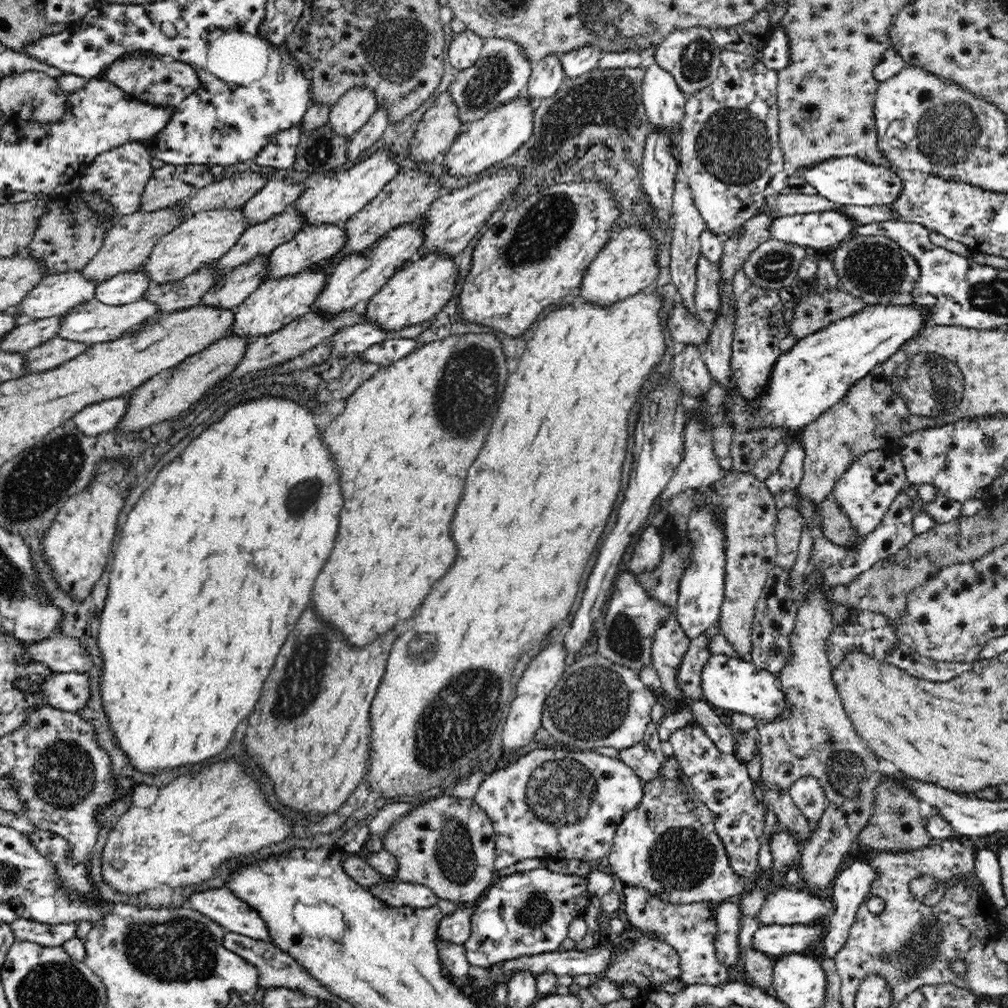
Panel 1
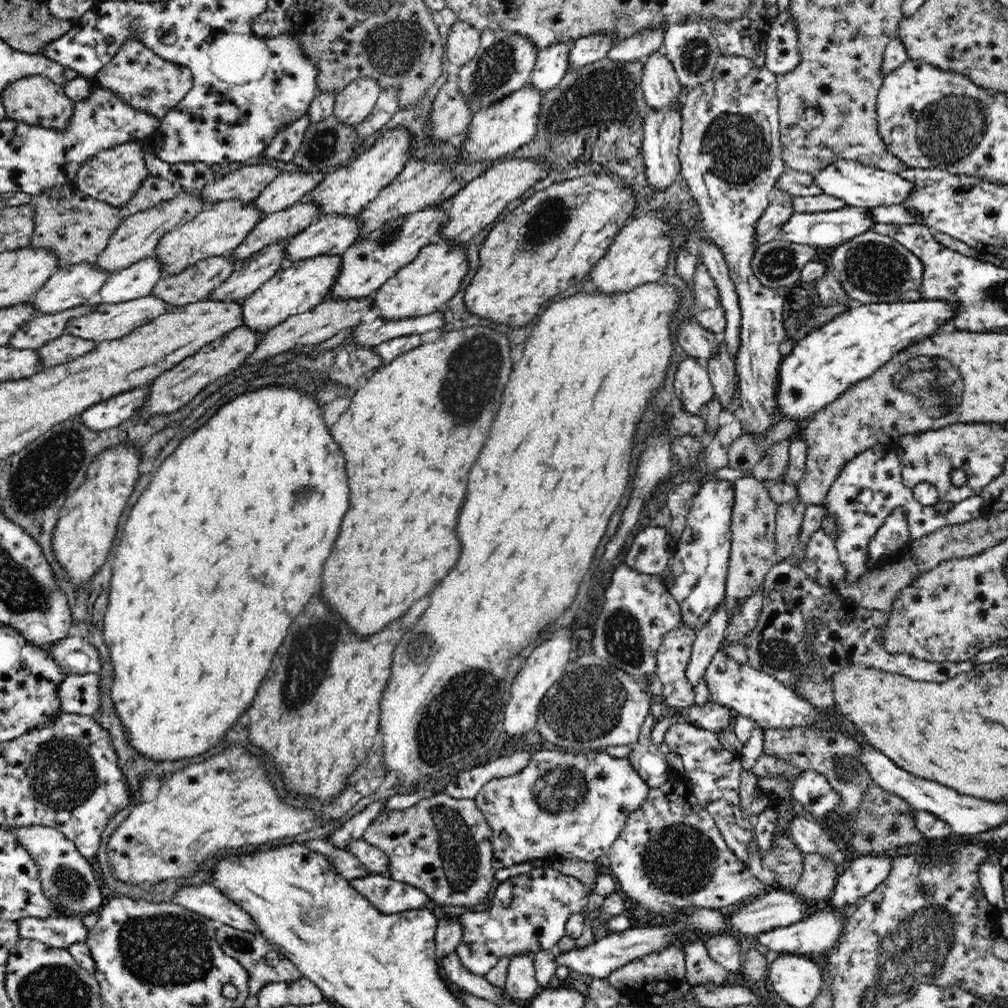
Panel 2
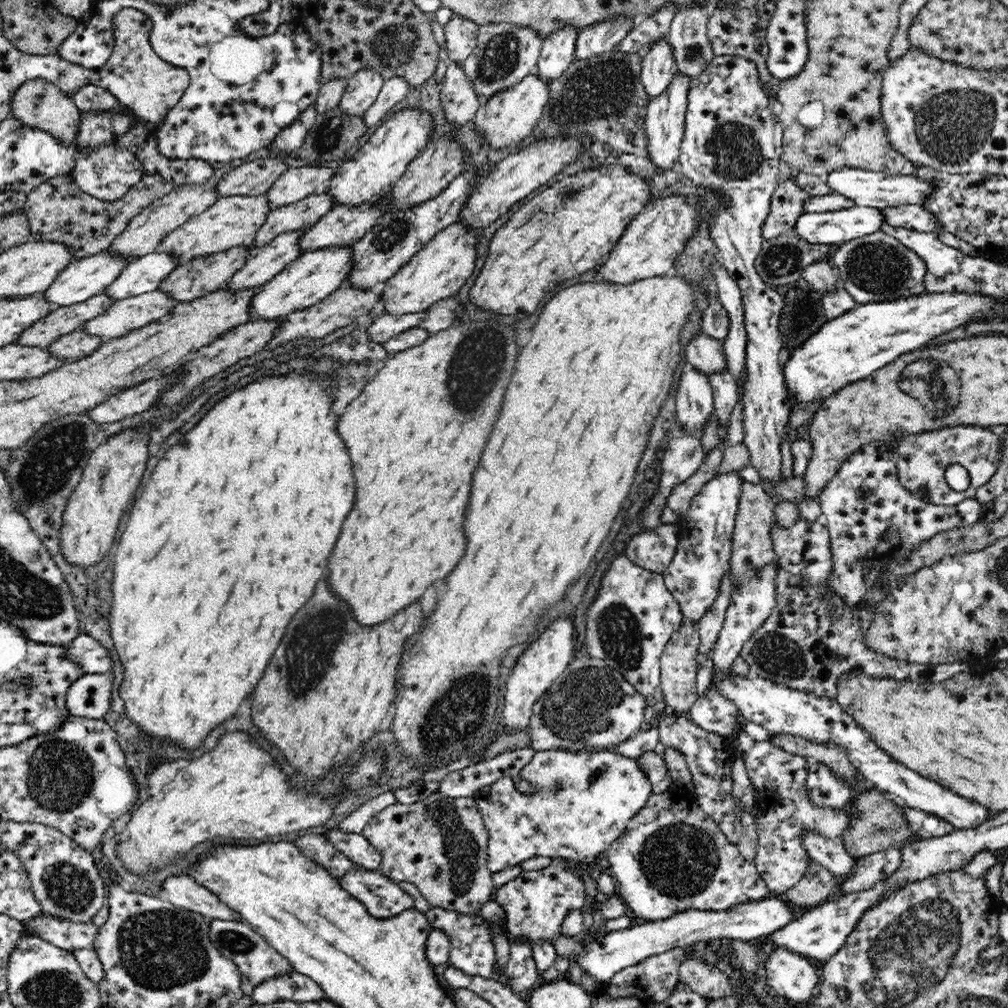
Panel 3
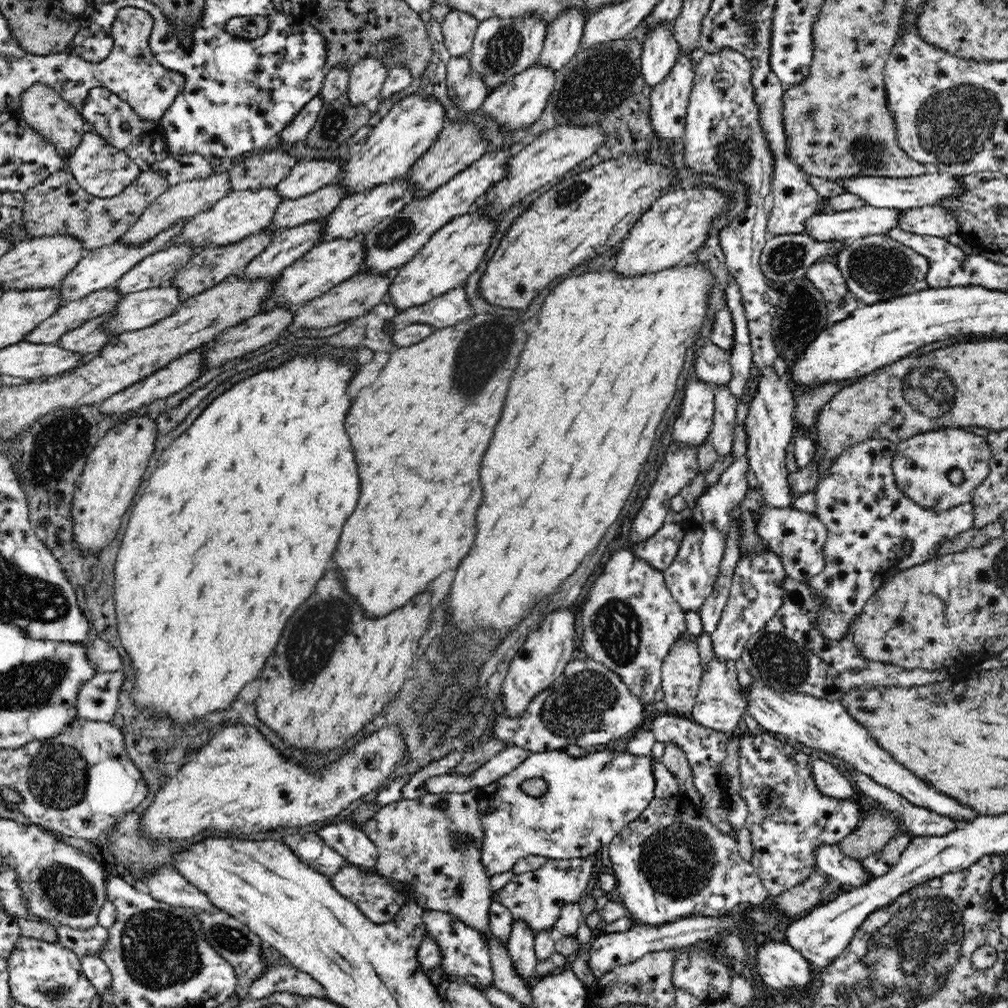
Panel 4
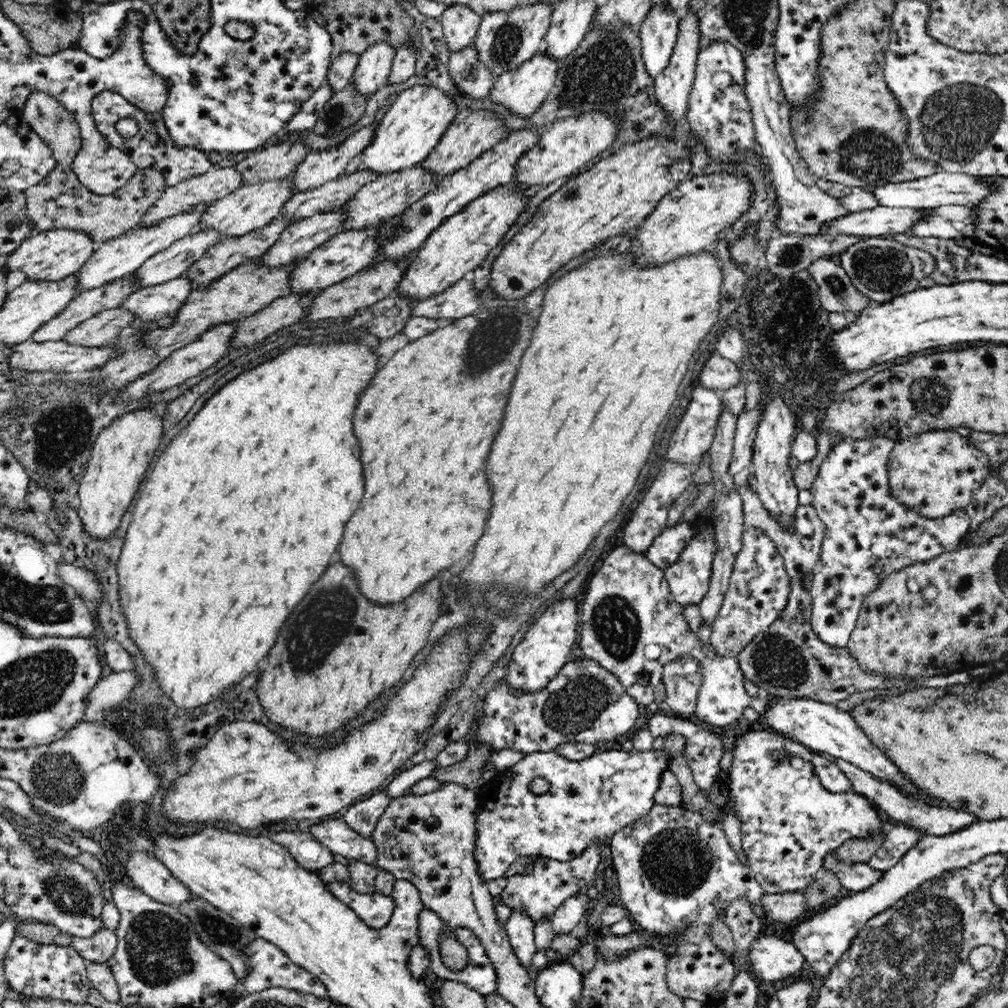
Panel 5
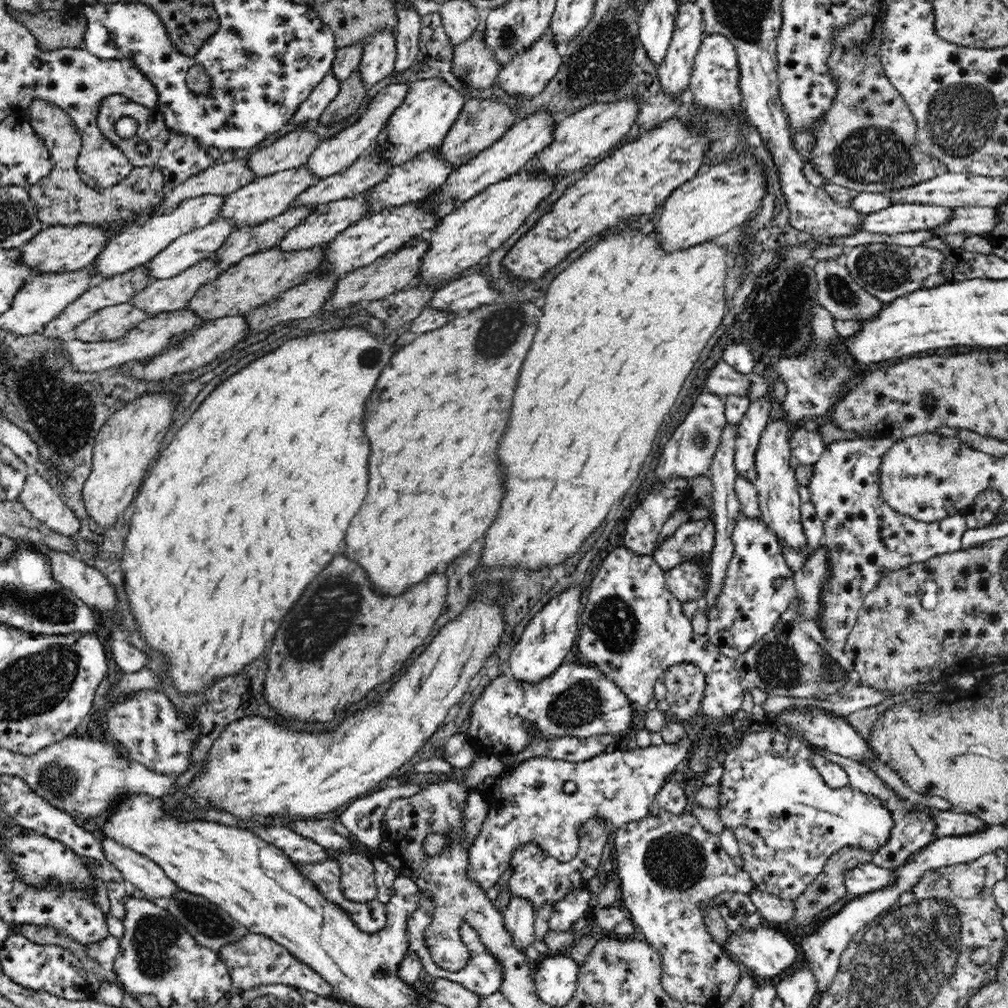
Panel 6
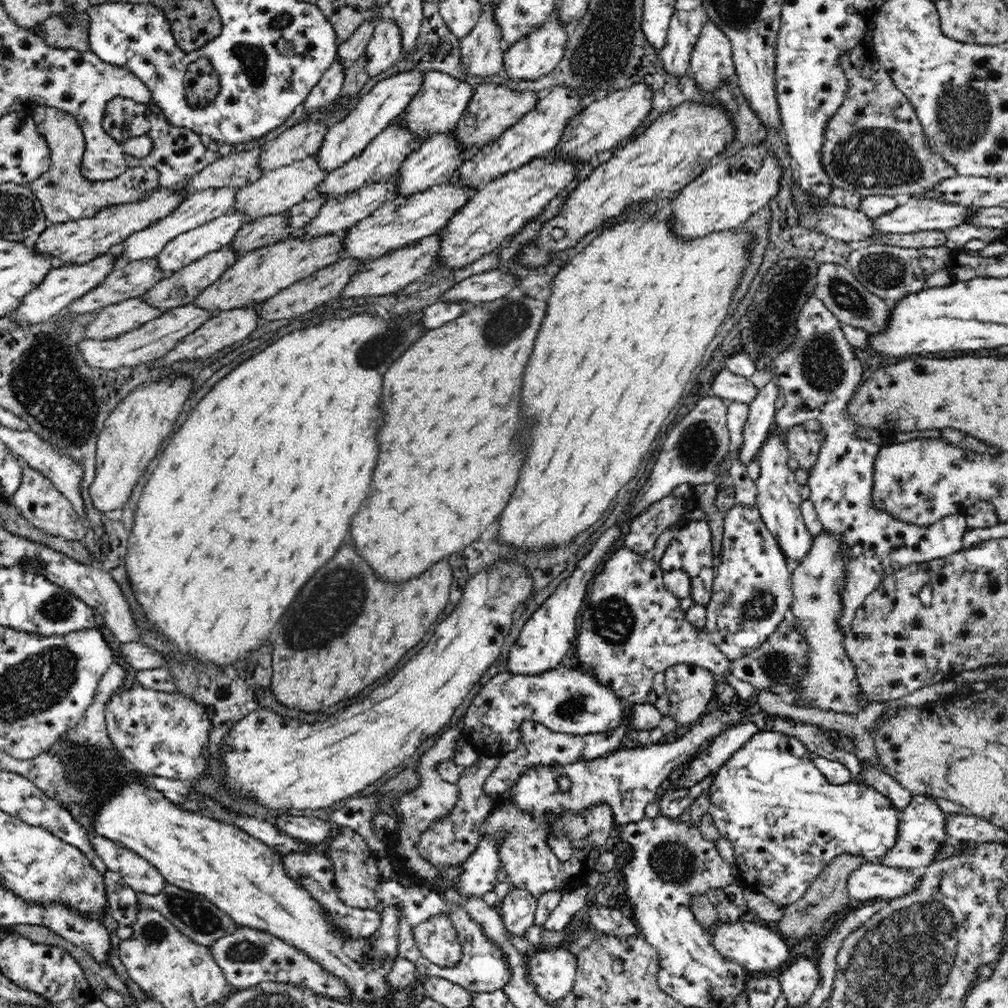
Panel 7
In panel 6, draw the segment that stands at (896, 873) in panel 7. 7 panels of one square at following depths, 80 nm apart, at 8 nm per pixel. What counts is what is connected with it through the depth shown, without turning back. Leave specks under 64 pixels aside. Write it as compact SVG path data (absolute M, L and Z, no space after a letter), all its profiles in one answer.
M872 862L858 865L845 872L845 887L855 897L882 890L894 883L895 876L892 869L880 868Z

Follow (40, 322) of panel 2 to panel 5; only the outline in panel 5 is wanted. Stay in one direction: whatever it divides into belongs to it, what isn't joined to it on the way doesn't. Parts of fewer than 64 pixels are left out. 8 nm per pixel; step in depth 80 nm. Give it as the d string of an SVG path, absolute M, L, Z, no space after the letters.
M127 275L116 278L110 283L104 283L100 287L82 291L66 305L61 314L42 325L33 334L32 340L37 343L63 340L66 334L80 323L104 310L120 307L126 297L138 288L138 284L140 279L136 275Z

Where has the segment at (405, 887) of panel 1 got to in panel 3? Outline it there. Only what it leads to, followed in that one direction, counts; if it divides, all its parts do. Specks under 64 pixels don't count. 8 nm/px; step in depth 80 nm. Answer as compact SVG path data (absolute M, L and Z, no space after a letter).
M352 867L338 877L338 884L378 920L386 920L408 907L414 907L414 898L380 871Z

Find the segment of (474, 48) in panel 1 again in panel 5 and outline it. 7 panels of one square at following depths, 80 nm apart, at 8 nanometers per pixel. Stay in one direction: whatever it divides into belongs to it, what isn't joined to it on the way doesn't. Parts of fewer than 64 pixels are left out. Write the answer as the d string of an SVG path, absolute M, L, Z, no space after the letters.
M452 3L441 15L444 39L451 53L470 46L477 36L481 15L476 14L465 3Z

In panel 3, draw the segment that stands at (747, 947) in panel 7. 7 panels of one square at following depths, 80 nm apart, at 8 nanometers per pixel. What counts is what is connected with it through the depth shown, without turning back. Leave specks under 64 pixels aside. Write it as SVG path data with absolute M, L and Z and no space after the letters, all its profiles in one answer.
M774 947L771 954L763 962L766 970L766 980L774 992L780 997L791 1001L793 1005L807 1002L812 998L816 984L820 978L820 972L810 964L809 959L785 947Z

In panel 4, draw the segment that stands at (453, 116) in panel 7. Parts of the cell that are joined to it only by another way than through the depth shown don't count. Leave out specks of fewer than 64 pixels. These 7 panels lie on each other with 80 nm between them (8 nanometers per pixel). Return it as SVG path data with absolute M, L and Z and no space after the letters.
M410 94L396 100L394 107L371 130L365 143L344 162L342 169L346 172L340 183L344 183L345 190L348 190L345 196L358 194L376 183L388 183L407 176L414 162L434 144L439 132L447 126L444 120L446 111L431 94Z

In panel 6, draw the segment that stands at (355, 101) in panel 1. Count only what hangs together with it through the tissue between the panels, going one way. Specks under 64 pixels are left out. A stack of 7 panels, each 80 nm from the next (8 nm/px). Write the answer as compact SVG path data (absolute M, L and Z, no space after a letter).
M378 30L378 33L364 45L358 72L366 87L385 80L394 73L397 57L396 38L393 30Z

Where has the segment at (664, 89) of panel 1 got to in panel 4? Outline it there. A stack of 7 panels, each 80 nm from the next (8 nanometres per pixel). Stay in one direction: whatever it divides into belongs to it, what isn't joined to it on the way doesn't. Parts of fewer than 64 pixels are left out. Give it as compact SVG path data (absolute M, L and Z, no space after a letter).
M662 22L648 32L641 52L641 72L646 84L654 89L674 69L680 51L672 22Z

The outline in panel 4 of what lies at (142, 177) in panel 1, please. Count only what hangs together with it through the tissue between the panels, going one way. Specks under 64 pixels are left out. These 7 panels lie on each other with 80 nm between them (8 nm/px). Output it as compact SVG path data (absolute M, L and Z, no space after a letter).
M87 126L82 136L78 148L68 157L69 170L78 185L88 194L93 194L98 198L112 198L138 179L142 171L130 158L130 155L116 150L103 137Z

